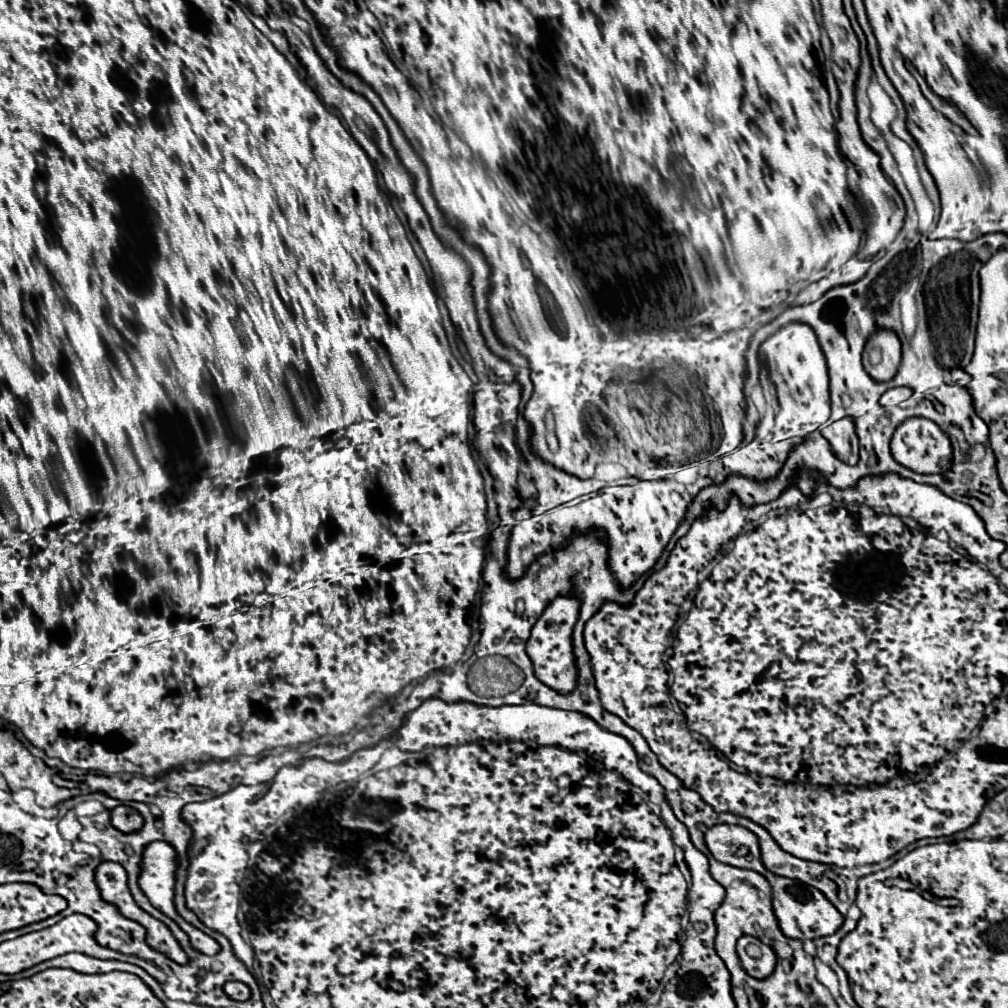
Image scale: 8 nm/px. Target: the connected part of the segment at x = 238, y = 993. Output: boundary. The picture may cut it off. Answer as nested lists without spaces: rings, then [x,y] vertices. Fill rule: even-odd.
[[[226,982],[224,992],[232,1000],[248,1000],[250,998],[250,988],[246,984],[242,984],[242,982]]]

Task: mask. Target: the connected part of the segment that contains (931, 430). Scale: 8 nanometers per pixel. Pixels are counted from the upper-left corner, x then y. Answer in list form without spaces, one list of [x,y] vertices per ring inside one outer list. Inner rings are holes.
[[[926,418],[904,420],[892,438],[892,456],[906,468],[920,474],[940,472],[940,460],[951,458],[948,436]]]

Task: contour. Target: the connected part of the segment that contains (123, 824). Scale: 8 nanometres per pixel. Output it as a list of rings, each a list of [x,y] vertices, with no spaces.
[[[116,806],[112,812],[110,812],[110,820],[112,820],[112,826],[118,828],[120,832],[134,832],[138,828],[142,828],[144,820],[142,816],[138,814],[138,810],[130,808],[130,806]]]

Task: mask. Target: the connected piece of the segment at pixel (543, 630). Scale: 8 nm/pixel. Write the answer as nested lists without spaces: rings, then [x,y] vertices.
[[[560,596],[556,598],[540,616],[540,620],[536,622],[536,626],[532,628],[532,634],[526,642],[526,654],[534,664],[534,674],[536,678],[550,686],[552,690],[558,690],[560,694],[570,694],[570,690],[574,690],[576,682],[576,662],[574,662],[574,652],[572,652],[572,628],[578,620],[578,610],[580,610],[580,602],[576,598],[566,598]]]

